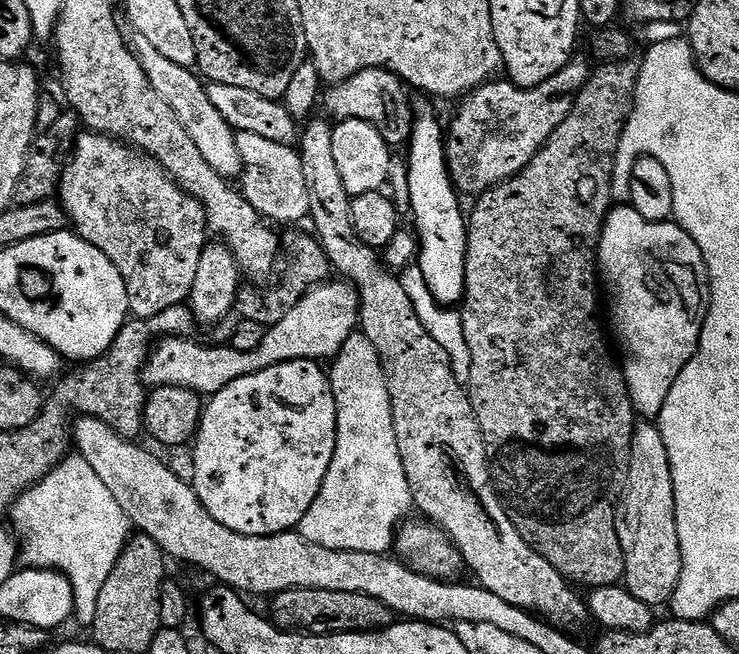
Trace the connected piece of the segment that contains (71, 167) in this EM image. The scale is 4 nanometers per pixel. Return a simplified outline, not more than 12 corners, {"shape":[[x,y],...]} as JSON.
{"shape":[[91,130],[58,199],[133,317],[187,301],[208,213]]}

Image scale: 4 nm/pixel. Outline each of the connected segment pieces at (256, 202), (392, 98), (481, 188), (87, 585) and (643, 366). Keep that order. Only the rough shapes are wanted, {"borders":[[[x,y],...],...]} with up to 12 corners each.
{"borders":[[[236,132],[242,194],[265,221],[307,221],[295,147]],[[367,68],[323,93],[333,121],[374,125],[389,146],[412,139],[409,85]],[[590,64],[533,88],[467,93],[448,172],[475,198],[518,175],[566,122]],[[65,456],[10,509],[23,563],[71,582],[92,625],[130,521]],[[609,212],[598,276],[637,417],[696,356],[710,293],[679,224]]]}

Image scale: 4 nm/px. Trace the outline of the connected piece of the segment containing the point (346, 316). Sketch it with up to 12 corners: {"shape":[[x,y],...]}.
{"shape":[[321,282],[254,350],[163,337],[142,379],[211,398],[291,360],[331,361],[360,323],[348,282]]}

